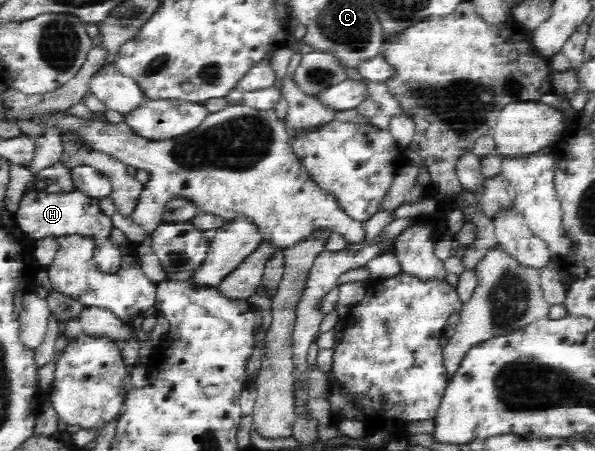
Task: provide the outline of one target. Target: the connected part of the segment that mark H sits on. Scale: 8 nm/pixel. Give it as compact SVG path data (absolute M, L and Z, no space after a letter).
M35 189L29 191L27 195L22 195L21 201L17 205L19 212L16 214L16 225L21 229L21 232L31 239L31 241L45 239L45 237L63 237L63 235L81 236L87 237L93 242L93 258L98 264L99 270L103 273L117 273L117 270L121 268L124 261L124 249L120 243L116 243L112 236L114 235L113 221L110 217L104 215L99 207L99 200L89 197L86 193L83 193L77 189L71 191L71 193L51 193L47 191L36 191Z

